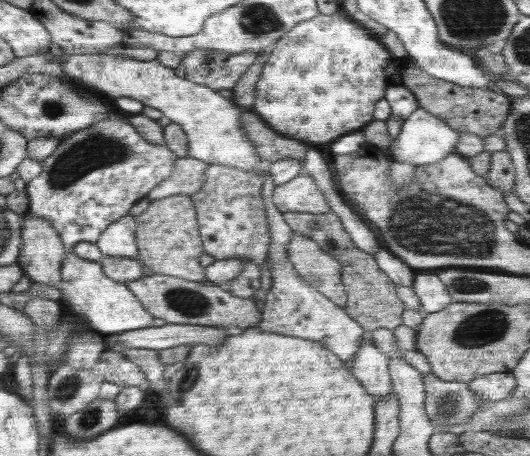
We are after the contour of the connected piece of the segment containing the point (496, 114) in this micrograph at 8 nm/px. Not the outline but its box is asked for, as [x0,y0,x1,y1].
[402,61,511,138]

